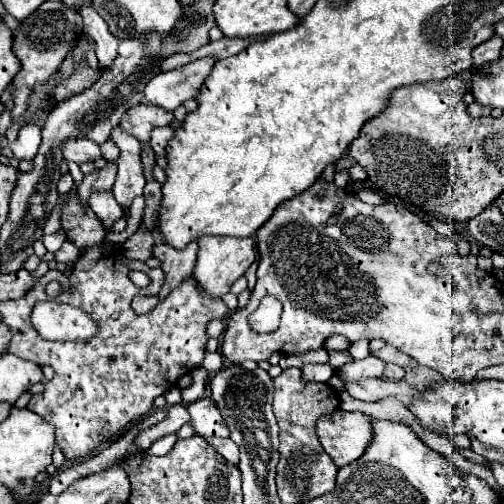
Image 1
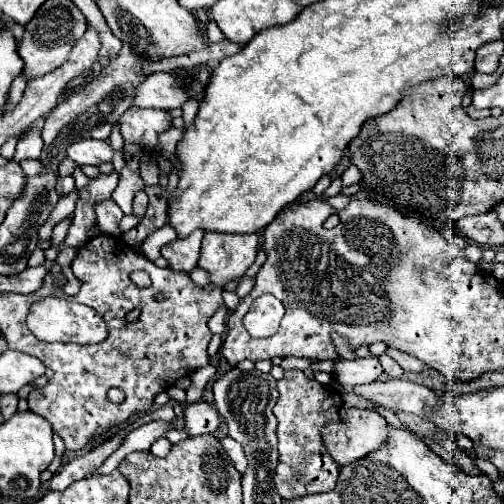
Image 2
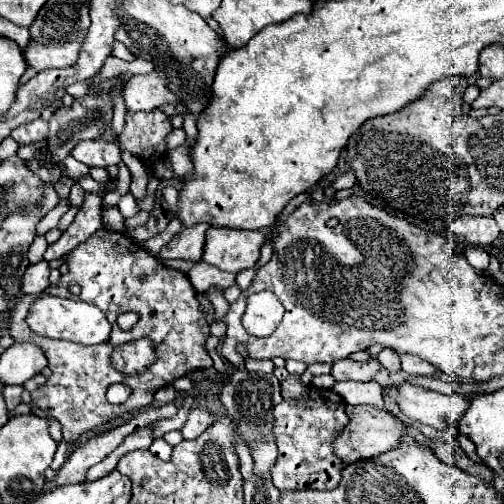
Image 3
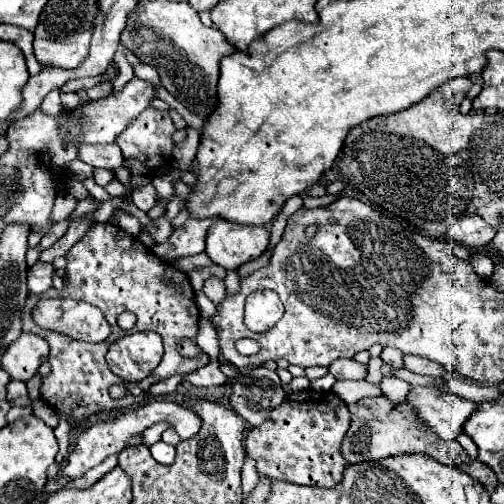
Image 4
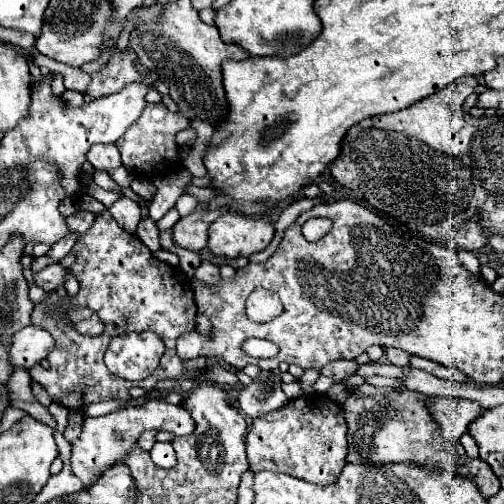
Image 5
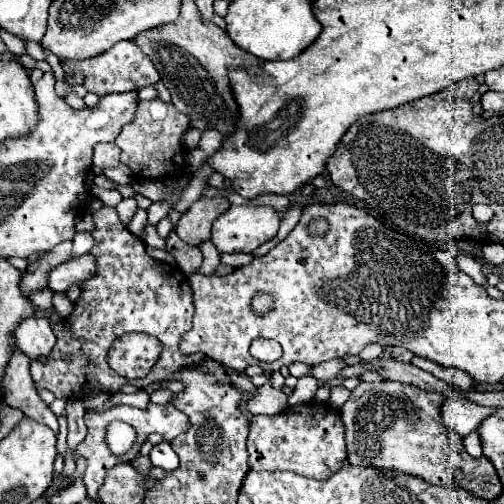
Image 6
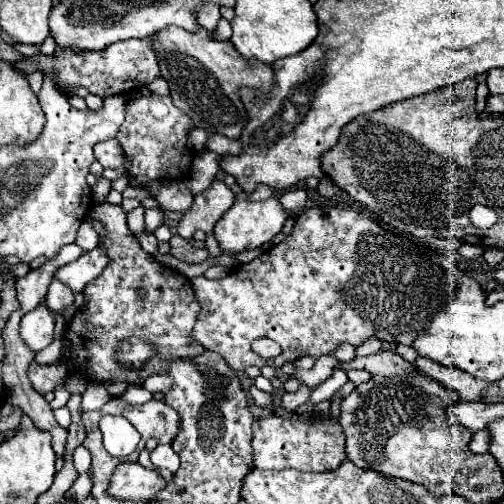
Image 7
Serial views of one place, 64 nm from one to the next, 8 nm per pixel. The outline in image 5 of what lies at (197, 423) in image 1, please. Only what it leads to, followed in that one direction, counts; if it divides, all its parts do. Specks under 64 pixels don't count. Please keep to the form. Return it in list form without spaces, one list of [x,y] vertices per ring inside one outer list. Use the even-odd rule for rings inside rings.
[[[148,400],[144,406],[126,406],[118,412],[98,418],[86,416],[82,436],[72,446],[72,472],[82,480],[86,490],[92,488],[106,468],[122,462],[124,456],[136,448],[140,434],[146,430],[166,430],[174,436],[186,436],[194,430],[194,420],[184,408],[160,400]],[[118,436],[122,436],[122,440],[118,440]]]

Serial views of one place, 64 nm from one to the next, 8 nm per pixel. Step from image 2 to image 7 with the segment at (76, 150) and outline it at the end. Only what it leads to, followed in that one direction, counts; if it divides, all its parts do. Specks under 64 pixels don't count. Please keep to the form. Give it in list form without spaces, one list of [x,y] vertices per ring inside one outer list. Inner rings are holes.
[[[116,138],[98,142],[94,146],[94,156],[104,168],[122,168],[124,166],[124,150]]]

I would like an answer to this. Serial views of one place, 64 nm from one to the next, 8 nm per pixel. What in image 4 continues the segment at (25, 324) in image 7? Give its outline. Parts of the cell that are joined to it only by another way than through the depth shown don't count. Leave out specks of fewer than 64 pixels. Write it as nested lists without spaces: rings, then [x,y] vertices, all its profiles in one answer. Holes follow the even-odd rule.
[[[22,332],[22,336],[8,346],[2,356],[2,368],[14,380],[30,380],[38,366],[48,358],[48,342],[36,334]]]

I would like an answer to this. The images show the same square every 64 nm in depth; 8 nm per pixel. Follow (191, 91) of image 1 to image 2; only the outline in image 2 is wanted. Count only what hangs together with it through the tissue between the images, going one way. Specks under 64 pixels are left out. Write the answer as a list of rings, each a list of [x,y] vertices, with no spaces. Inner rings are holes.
[[[154,72],[146,76],[144,82],[136,88],[132,104],[136,108],[180,108],[188,100],[186,92],[180,90],[176,78],[168,72]]]

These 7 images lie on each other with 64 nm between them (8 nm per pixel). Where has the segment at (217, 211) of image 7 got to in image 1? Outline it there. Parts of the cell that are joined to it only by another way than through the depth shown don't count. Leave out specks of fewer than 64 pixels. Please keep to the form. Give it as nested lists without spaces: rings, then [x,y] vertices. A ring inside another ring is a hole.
[[[192,240],[186,248],[178,250],[168,244],[154,246],[154,256],[162,260],[162,270],[166,272],[166,284],[160,290],[160,294],[168,294],[172,288],[176,288],[184,278],[192,276],[192,268],[196,264],[196,252],[198,252],[198,240]]]

